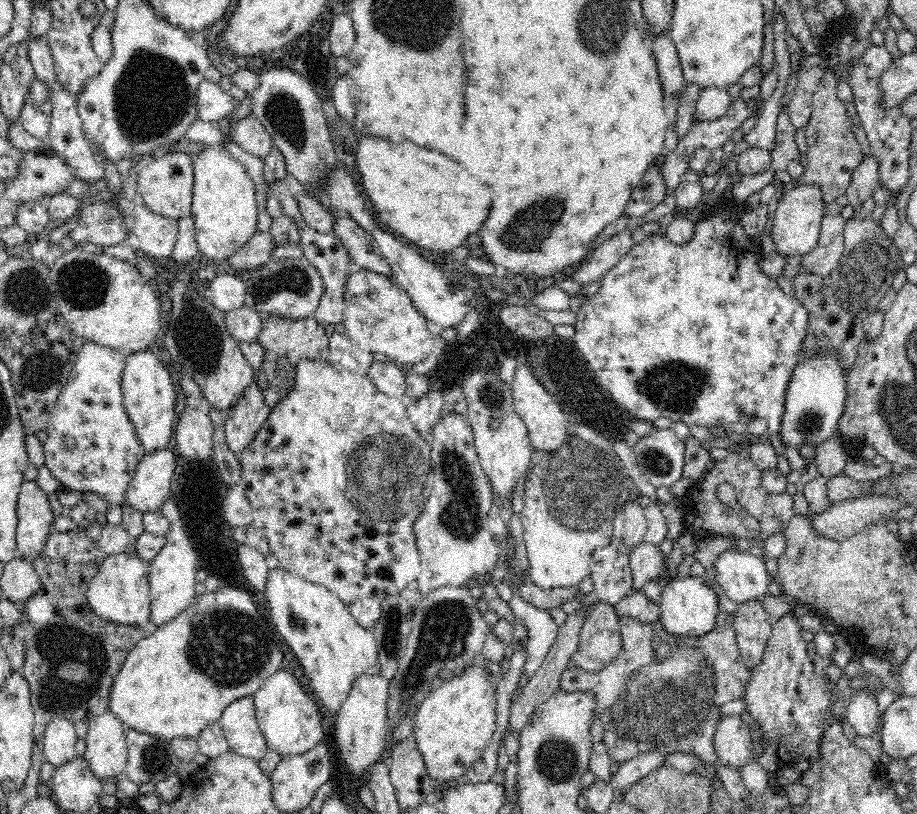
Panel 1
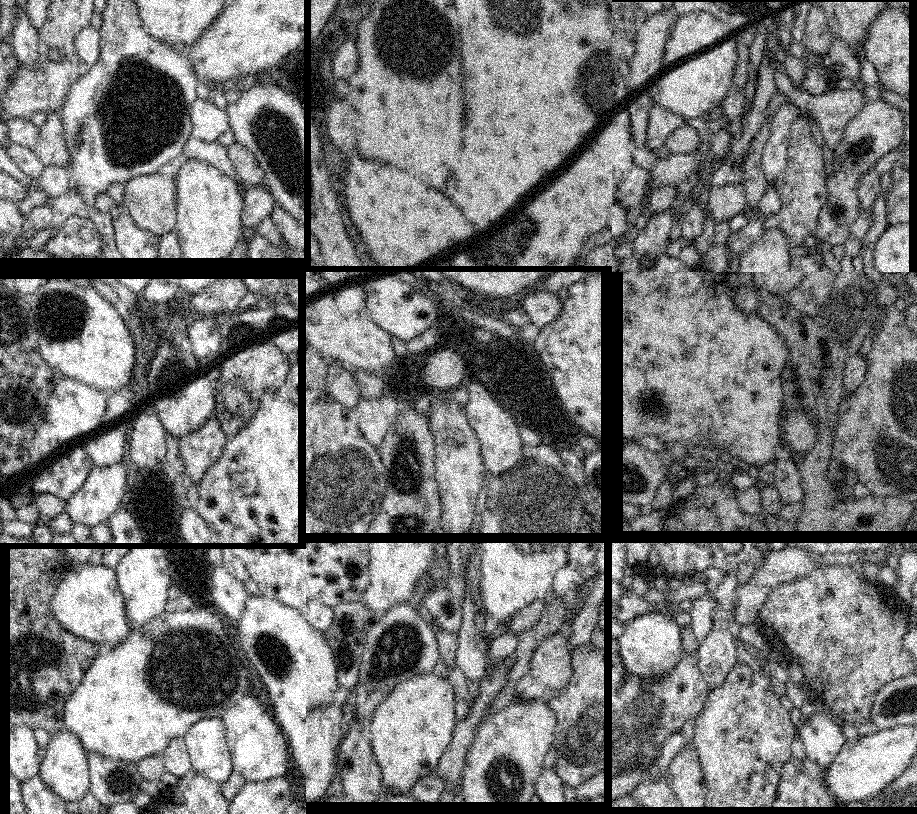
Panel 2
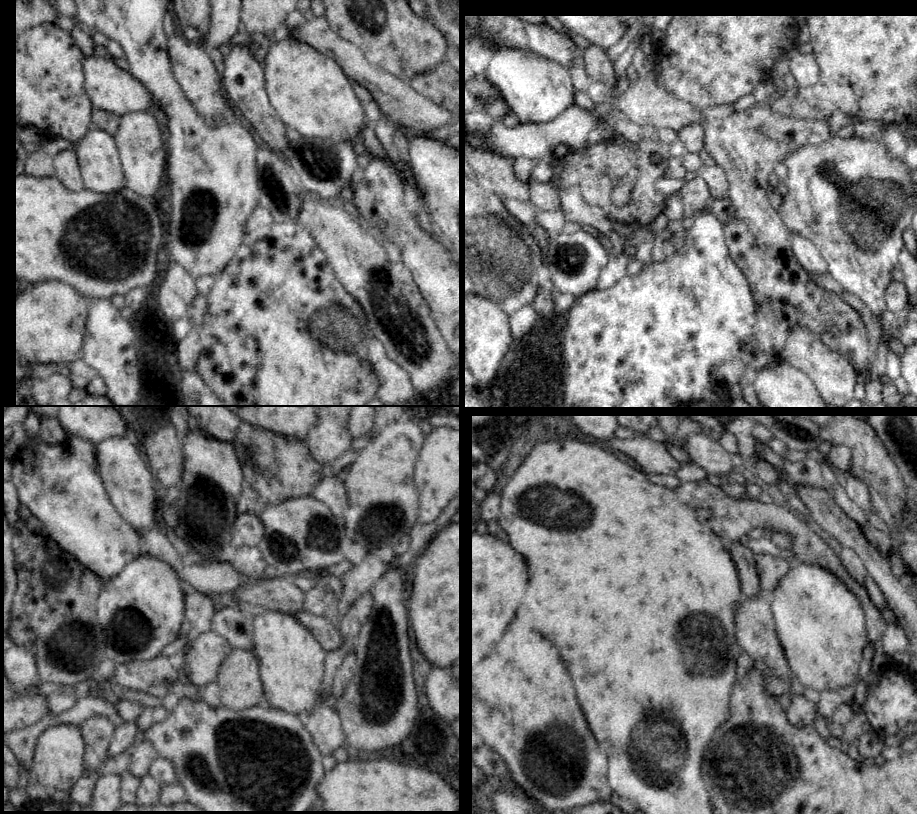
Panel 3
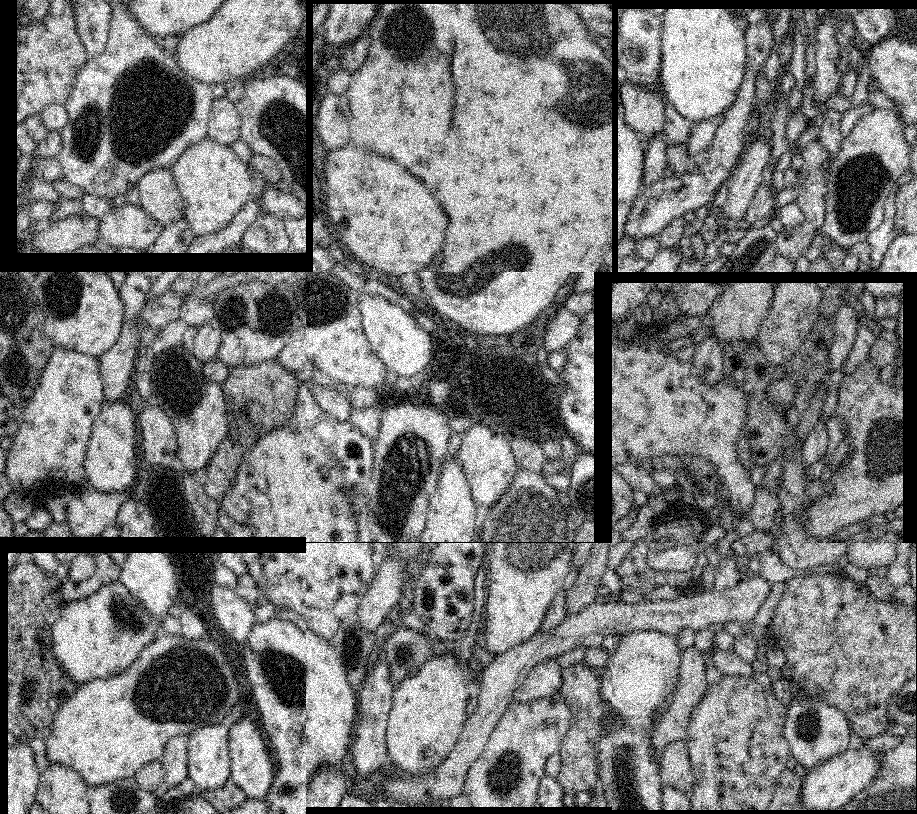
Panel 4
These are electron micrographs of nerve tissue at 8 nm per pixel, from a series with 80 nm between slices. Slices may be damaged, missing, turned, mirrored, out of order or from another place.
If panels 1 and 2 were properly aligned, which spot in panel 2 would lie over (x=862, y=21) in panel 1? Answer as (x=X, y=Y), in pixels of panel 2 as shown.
(x=843, y=66)

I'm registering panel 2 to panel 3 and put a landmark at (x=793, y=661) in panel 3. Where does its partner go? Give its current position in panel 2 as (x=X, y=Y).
(x=661, y=50)

